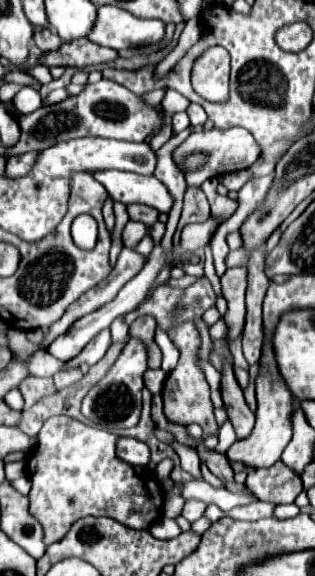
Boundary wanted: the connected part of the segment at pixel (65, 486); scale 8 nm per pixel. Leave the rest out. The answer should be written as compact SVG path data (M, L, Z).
M65 415L45 421L39 431L39 445L29 459L29 513L41 523L45 545L61 541L69 527L87 515L105 515L131 529L149 529L159 519L163 485L139 477L133 465L115 455L117 438Z

